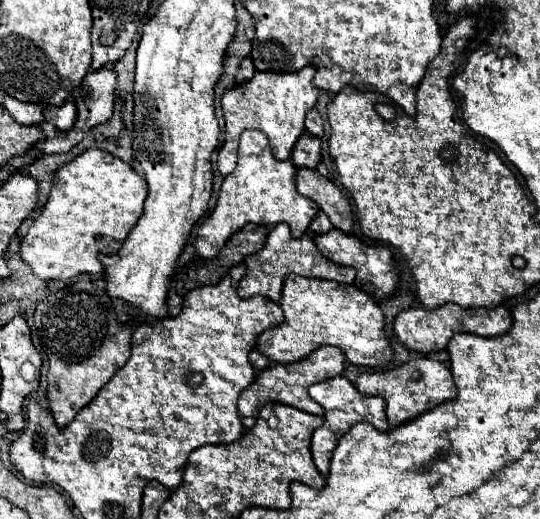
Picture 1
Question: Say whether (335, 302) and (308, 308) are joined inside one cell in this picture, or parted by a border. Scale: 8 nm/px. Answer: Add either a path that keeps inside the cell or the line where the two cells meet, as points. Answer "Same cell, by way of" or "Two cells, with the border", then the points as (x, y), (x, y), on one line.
Same cell, by way of (325, 311), (312, 307)

